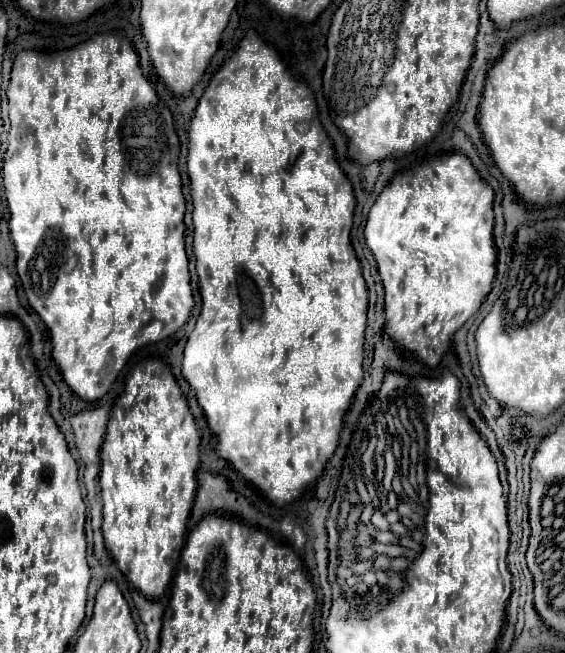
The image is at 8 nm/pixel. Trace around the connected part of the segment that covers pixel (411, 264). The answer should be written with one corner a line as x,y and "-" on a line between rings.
451,151
395,175
367,215
365,241
377,261
385,287
385,333
419,355
429,367
439,365
451,345
453,333
479,309
491,291
497,261
493,243
493,201
493,187
481,179
471,159
459,151

